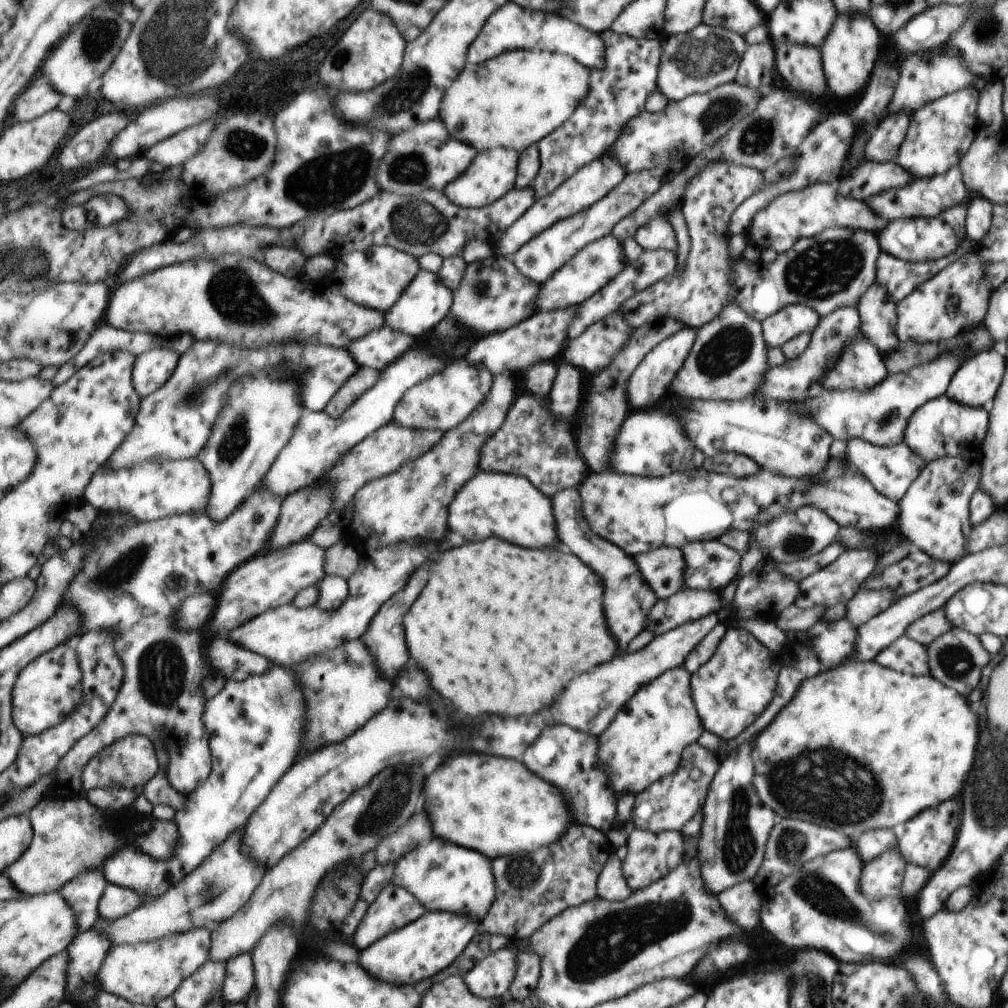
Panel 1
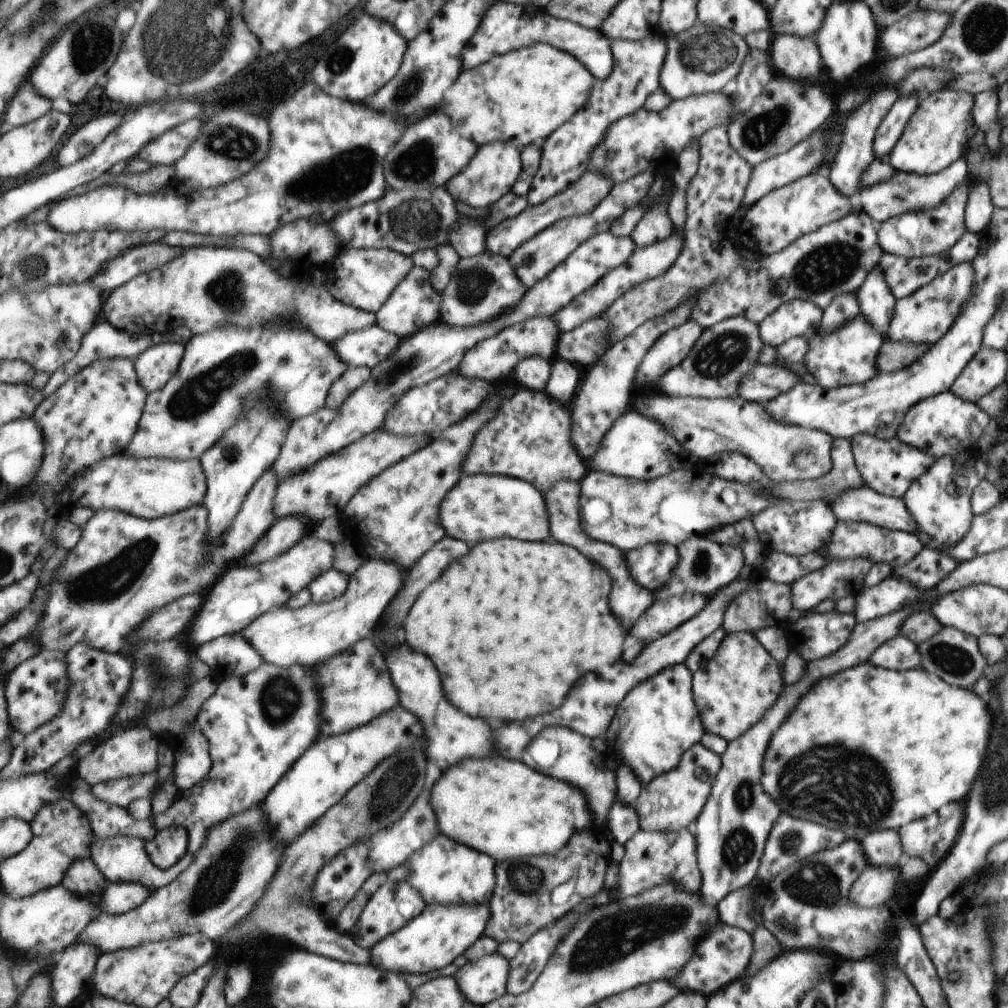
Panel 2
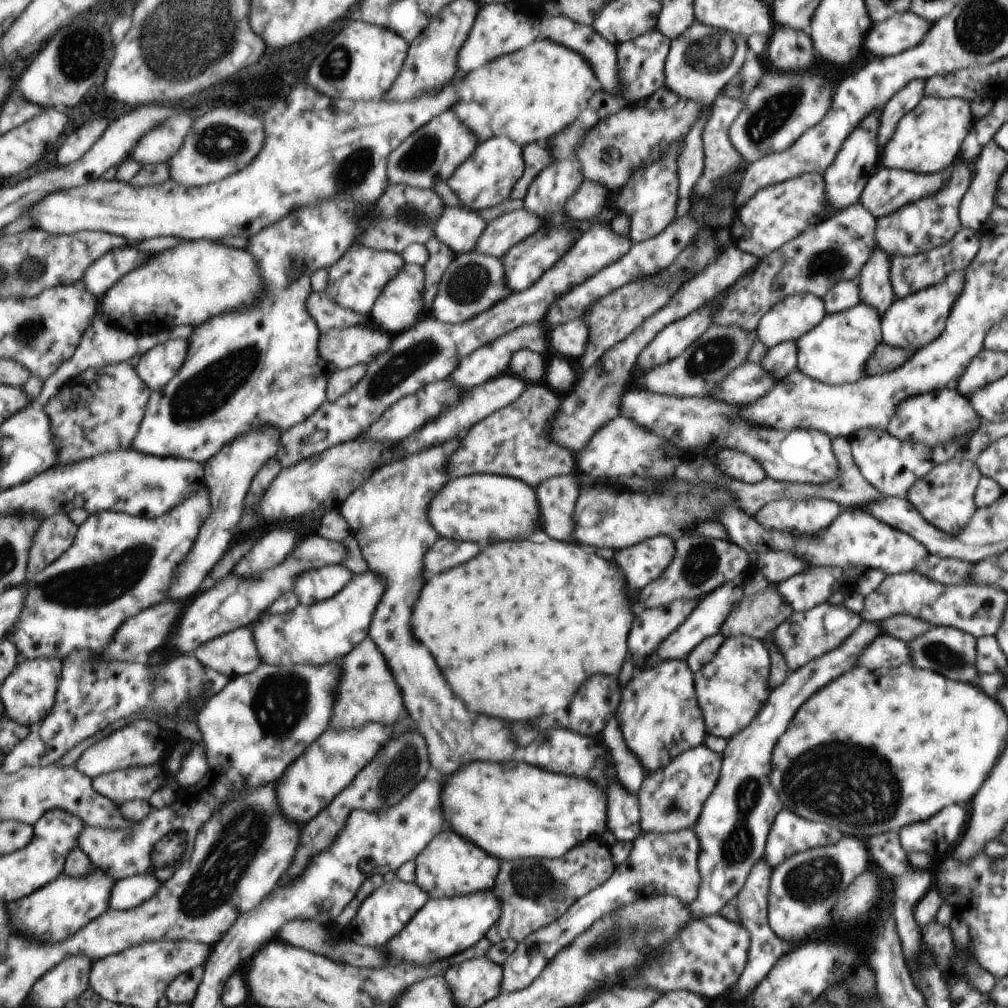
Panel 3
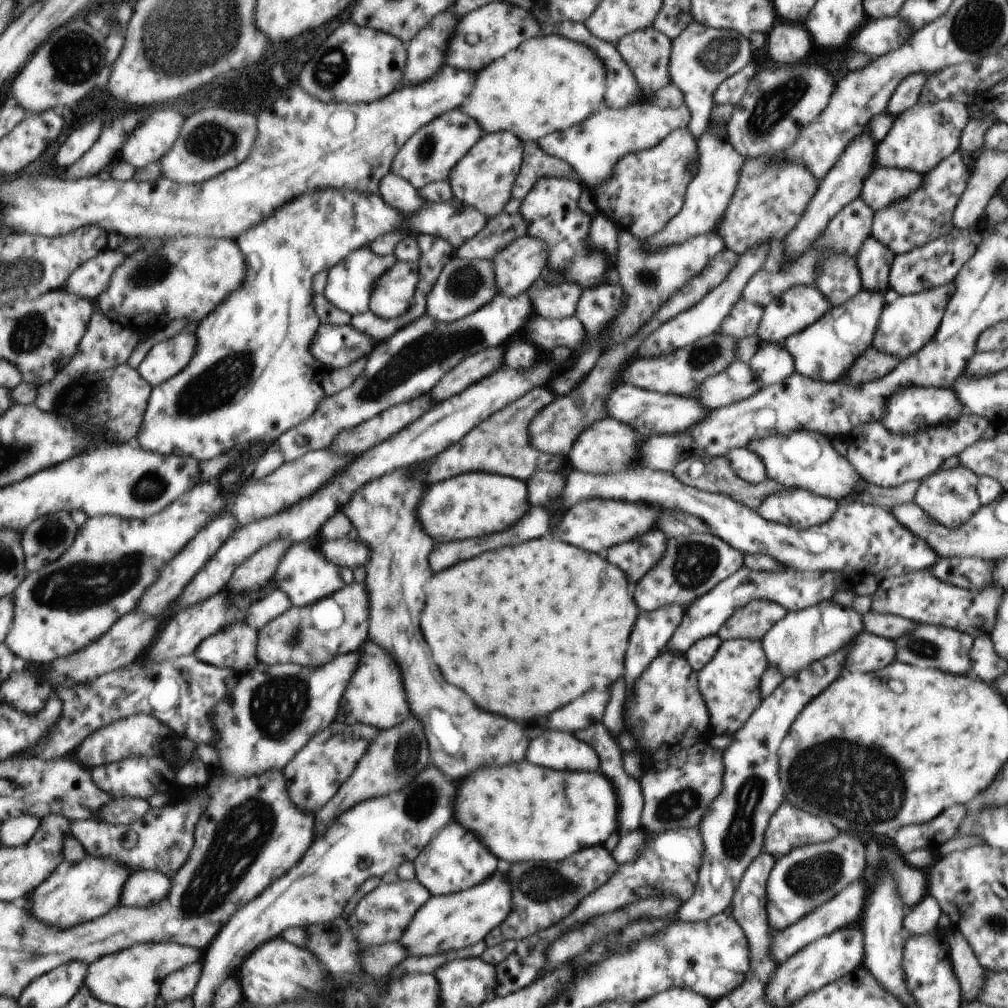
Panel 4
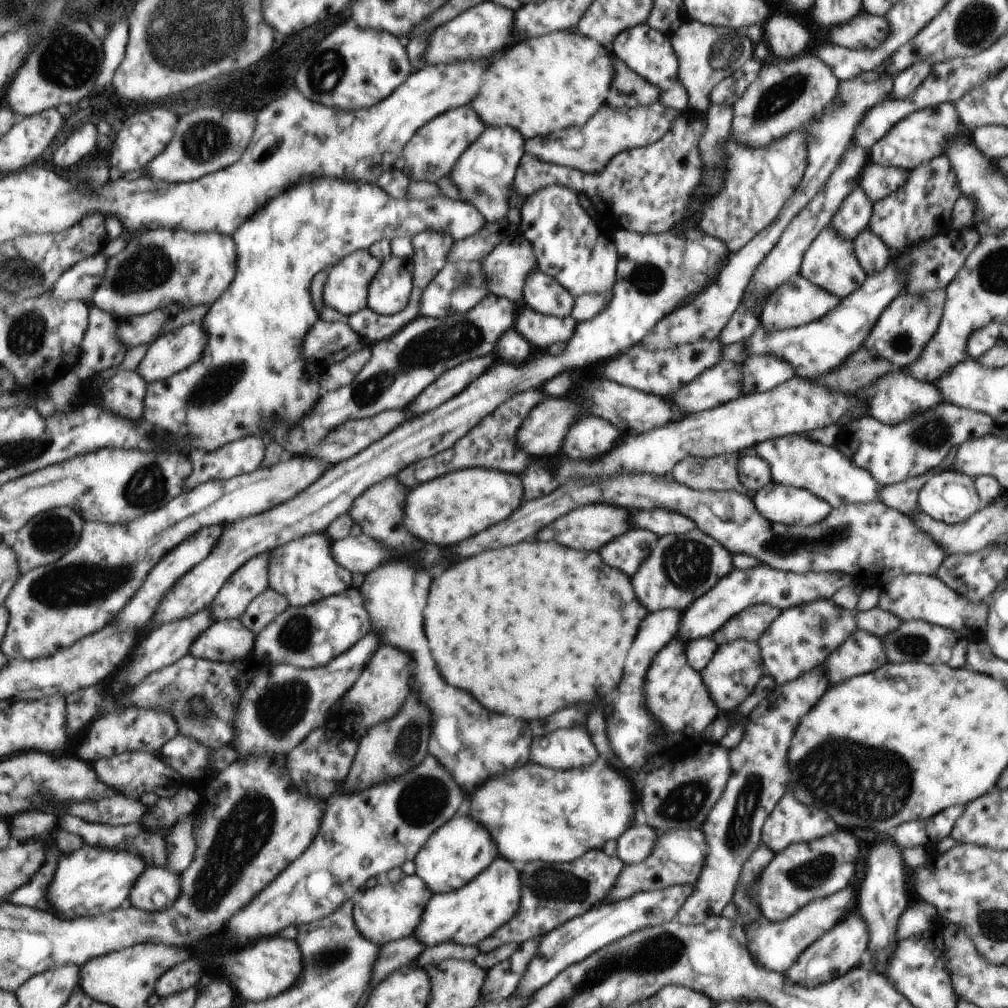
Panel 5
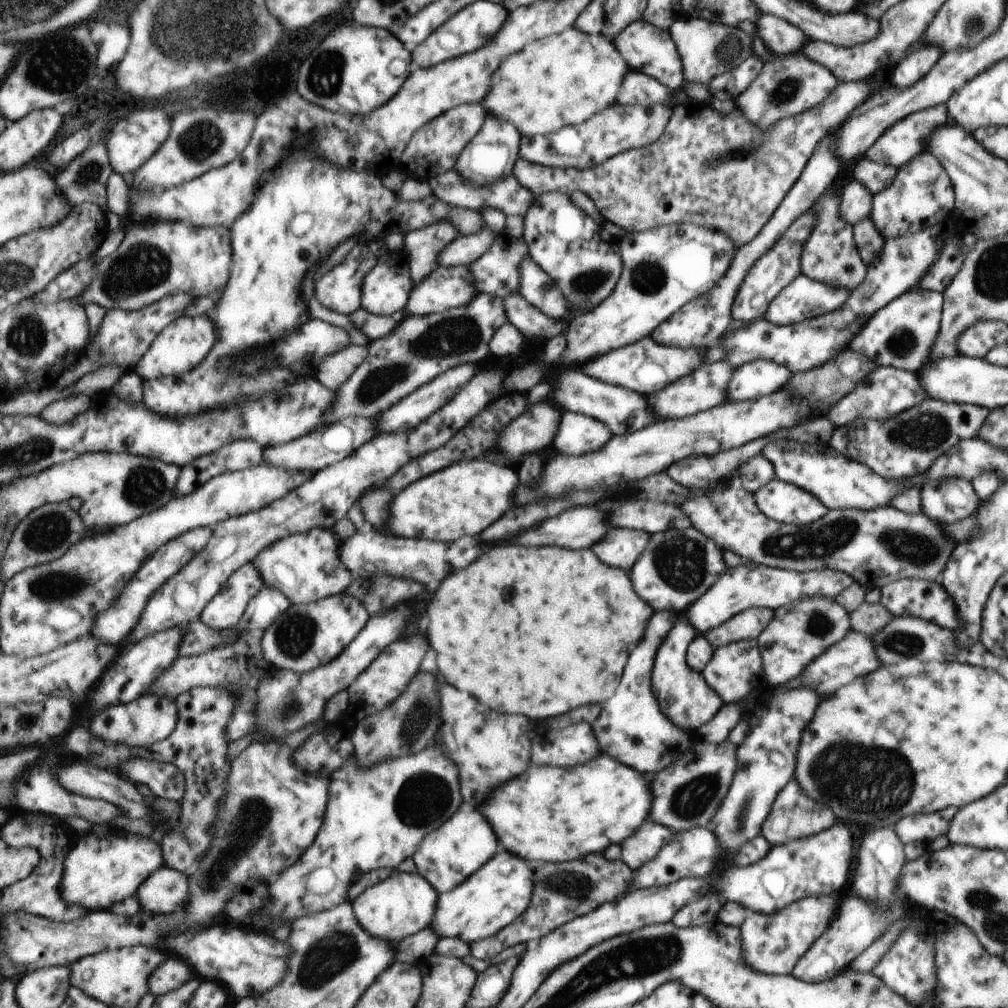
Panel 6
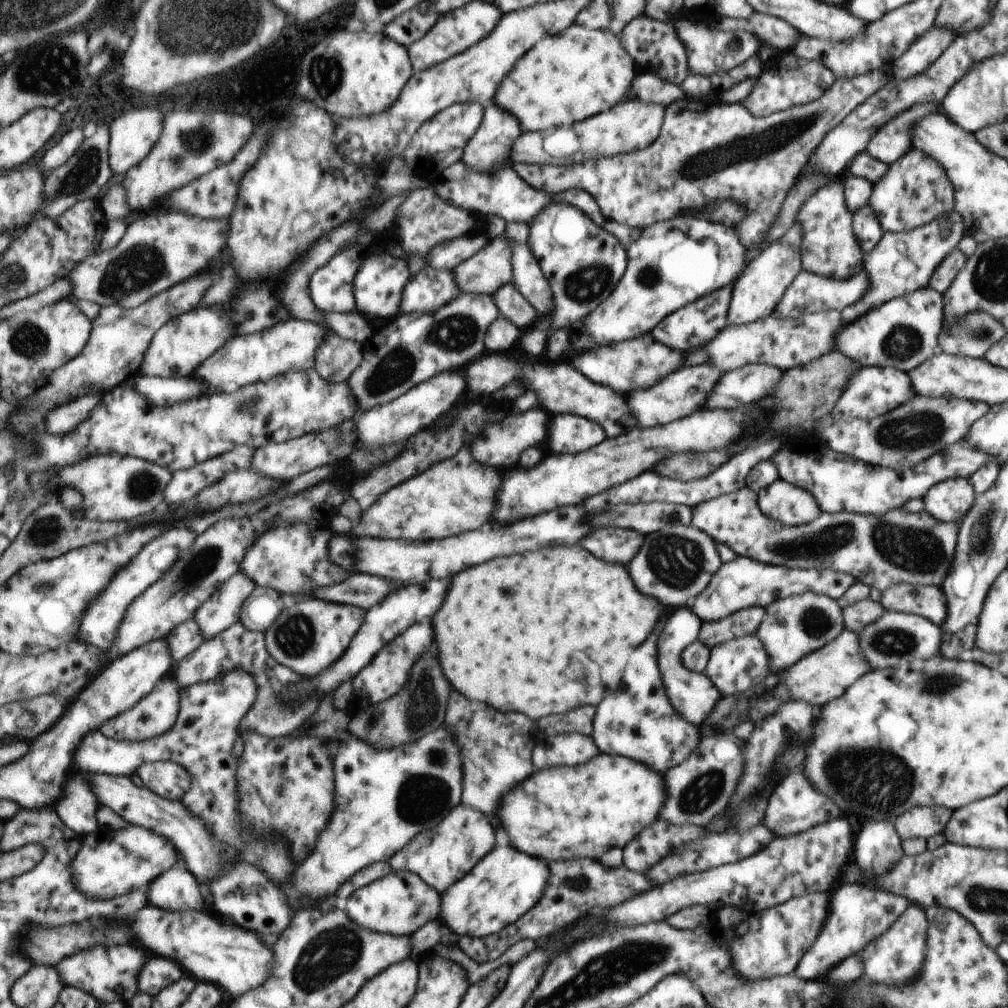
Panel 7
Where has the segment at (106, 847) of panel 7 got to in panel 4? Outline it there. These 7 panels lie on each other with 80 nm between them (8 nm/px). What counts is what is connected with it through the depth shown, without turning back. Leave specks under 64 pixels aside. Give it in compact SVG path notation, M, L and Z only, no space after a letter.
M87 854L81 862L69 862L65 859L62 864L59 864L59 869L33 892L33 896L25 904L27 910L35 914L35 918L41 918L43 922L51 922L53 926L68 930L73 926L102 918L120 906L123 900L121 890L127 878L129 878L129 870L117 866L113 858L99 858Z

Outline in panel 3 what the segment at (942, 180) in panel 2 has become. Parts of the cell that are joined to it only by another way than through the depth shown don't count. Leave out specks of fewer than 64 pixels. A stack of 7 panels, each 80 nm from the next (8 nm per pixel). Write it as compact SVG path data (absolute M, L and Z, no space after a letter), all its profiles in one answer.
M951 165L939 173L927 175L879 166L878 170L868 178L867 183L863 186L863 191L859 196L859 203L865 210L869 210L869 213L875 219L881 218L881 216L891 214L891 212L895 212L897 208L901 208L901 206L909 204L909 202L915 202L915 200L925 198L925 196L933 196L941 188L941 184L945 184L949 174L951 174Z

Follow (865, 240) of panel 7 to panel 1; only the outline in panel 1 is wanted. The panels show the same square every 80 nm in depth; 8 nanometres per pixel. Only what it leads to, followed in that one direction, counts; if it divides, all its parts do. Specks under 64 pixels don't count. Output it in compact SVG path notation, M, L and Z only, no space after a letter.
M873 282L859 296L856 310L860 321L859 331L875 344L880 356L889 354L899 341L894 334L895 303L885 292L885 288L879 286L877 282Z

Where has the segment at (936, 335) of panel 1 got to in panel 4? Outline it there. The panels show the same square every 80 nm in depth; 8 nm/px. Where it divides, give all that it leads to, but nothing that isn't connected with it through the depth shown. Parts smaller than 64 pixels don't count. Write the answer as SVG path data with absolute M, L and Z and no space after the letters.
M953 281L943 286L927 289L919 294L897 296L882 310L881 320L874 333L873 347L894 355L899 362L913 357L924 345L928 345L941 325L942 315L953 296Z

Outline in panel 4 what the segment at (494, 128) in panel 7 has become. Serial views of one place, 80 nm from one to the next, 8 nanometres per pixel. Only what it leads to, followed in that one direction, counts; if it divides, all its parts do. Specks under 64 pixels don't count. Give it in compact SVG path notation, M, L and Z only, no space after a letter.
M513 131L487 132L446 179L452 196L464 206L475 208L486 219L497 217L513 196L514 181L522 167L524 153L521 139Z

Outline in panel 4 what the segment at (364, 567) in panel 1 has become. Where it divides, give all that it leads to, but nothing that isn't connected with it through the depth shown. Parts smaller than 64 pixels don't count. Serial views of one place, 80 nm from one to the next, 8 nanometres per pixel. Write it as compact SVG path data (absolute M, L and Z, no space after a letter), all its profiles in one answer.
M354 582L336 594L319 600L316 604L292 607L276 620L269 622L263 630L258 630L258 660L269 665L292 663L309 668L319 668L331 663L339 656L359 650L359 646L369 638L369 622L367 622L369 612L367 610L370 609L370 595L367 592L363 582Z

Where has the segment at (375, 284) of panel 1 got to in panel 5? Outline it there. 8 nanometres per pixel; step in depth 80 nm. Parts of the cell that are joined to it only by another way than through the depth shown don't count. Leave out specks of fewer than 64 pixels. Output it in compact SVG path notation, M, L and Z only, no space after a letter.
M366 249L357 250L329 270L324 284L324 306L352 316L366 308L371 278L378 273L381 262Z

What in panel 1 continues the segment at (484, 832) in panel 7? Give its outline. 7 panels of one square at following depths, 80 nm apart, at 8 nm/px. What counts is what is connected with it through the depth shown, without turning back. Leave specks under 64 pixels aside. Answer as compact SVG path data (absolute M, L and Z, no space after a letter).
M435 836L427 844L417 845L396 860L392 883L410 891L429 912L445 911L470 918L475 923L483 922L494 902L493 862L477 851Z

